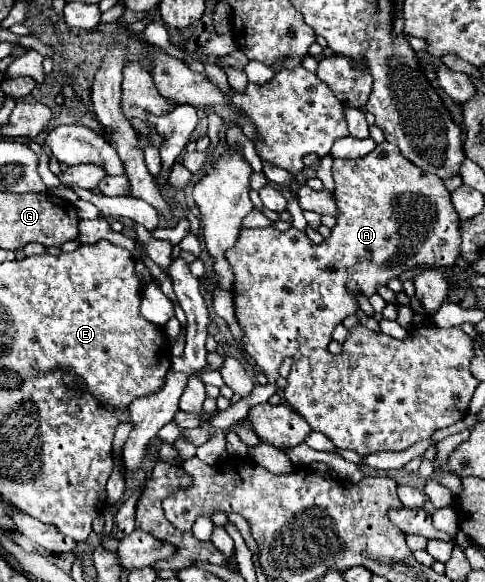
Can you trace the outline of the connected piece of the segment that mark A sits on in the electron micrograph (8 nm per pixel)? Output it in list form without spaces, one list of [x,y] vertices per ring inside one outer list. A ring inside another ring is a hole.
[[[379,144],[373,152],[357,160],[337,158],[333,162],[335,190],[339,216],[337,224],[331,228],[331,236],[321,244],[311,244],[311,240],[295,228],[279,232],[275,228],[253,228],[243,230],[235,248],[227,252],[231,268],[235,272],[237,302],[235,316],[245,330],[245,350],[263,368],[269,384],[263,388],[253,388],[247,398],[231,404],[225,412],[219,412],[209,420],[213,428],[231,428],[235,422],[243,420],[255,404],[267,402],[275,394],[275,378],[279,376],[279,366],[285,356],[295,356],[301,346],[327,348],[331,332],[347,316],[359,310],[357,294],[371,298],[377,286],[387,286],[391,278],[399,278],[413,268],[451,268],[459,256],[459,222],[455,208],[451,204],[451,194],[445,190],[443,180],[435,174],[427,174],[407,158],[401,156],[395,144]]]

